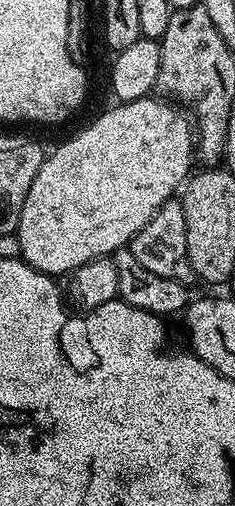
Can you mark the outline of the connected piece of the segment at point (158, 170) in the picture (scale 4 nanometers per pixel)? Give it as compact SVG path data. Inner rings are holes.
M148 95L126 103L115 103L112 109L105 110L96 121L89 122L76 137L61 142L52 153L50 150L44 156L41 167L37 171L37 179L33 179L33 187L29 187L29 195L25 195L25 203L21 207L17 230L21 243L19 257L42 273L66 275L77 267L81 267L81 263L89 263L98 257L111 257L117 250L130 246L133 235L137 235L137 231L141 231L141 227L145 227L145 223L149 223L149 219L153 219L153 215L165 202L172 200L180 192L181 186L188 180L189 174L192 172L191 157L193 161L195 137L188 114L186 112L183 114L182 111L184 112L178 104L167 99L160 99L155 95Z

